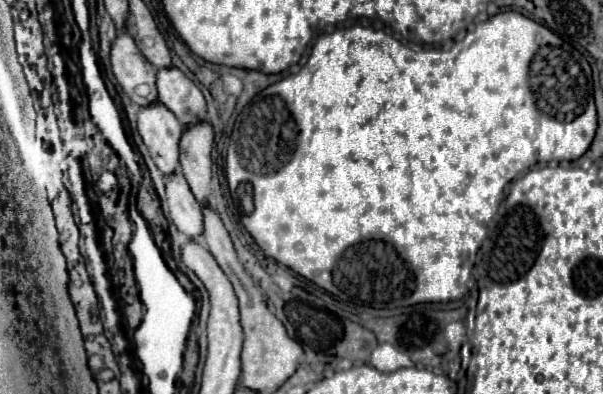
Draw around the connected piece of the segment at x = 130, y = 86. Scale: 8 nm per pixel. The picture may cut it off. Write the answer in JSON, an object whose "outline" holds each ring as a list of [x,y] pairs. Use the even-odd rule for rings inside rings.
{"outline":[[[117,29],[117,35],[111,45],[111,71],[123,91],[131,97],[133,103],[145,105],[157,97],[155,91],[155,65],[151,65],[143,53],[139,53],[133,37],[127,29]],[[139,85],[147,85],[149,93],[143,97],[137,93]]]}

